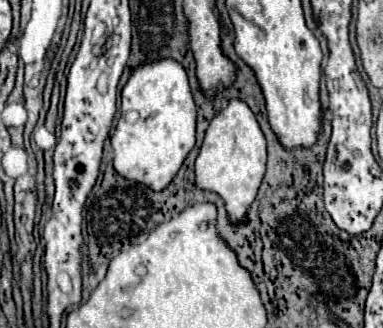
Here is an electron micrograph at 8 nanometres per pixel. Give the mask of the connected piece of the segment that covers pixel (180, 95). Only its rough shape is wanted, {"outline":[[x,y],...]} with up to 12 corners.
{"outline":[[173,58],[123,86],[111,138],[123,178],[163,190],[195,146]]}

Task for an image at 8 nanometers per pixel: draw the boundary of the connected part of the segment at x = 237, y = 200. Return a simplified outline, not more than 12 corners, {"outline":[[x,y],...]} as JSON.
{"outline":[[241,98],[213,116],[197,186],[241,222],[265,174],[265,136]]}

